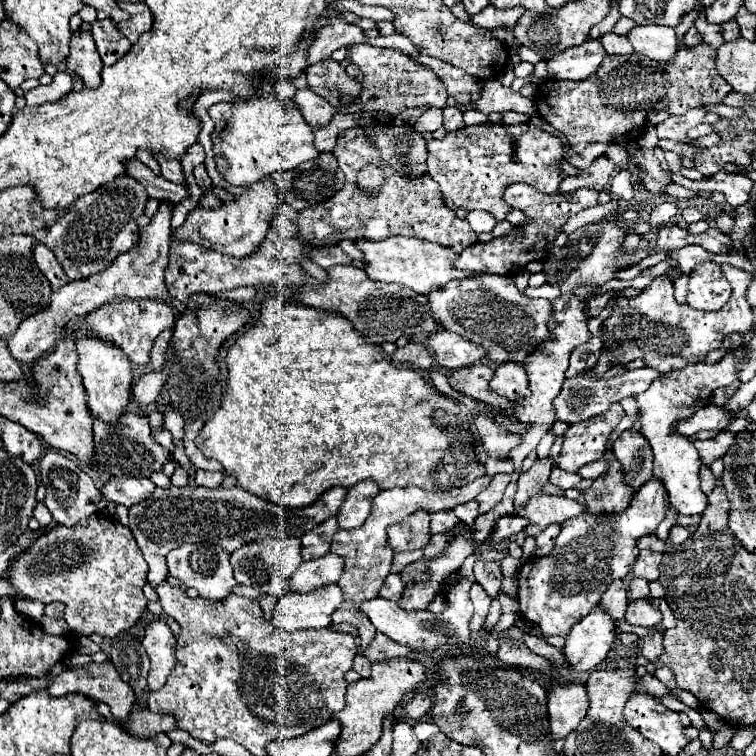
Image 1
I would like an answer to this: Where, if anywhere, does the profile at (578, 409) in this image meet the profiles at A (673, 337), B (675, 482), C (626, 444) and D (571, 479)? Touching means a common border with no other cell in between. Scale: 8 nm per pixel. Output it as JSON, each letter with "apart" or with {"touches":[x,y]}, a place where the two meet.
{"A":{"touches":[654,368]},"B":{"touches":[649,385]},"C":"apart","D":"apart"}

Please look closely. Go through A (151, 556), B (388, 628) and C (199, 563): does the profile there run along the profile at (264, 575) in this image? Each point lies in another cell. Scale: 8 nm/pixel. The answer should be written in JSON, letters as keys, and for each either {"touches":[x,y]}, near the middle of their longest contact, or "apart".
{"A":{"touches":[264,539]},"B":"apart","C":{"touches":[232,570]}}

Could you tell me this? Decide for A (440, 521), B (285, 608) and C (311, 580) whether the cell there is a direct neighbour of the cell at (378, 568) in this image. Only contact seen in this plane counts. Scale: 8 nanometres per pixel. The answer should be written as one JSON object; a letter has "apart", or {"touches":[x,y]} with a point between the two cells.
{"A":{"touches":[441,510]},"B":{"touches":[340,603]},"C":{"touches":[343,563]}}

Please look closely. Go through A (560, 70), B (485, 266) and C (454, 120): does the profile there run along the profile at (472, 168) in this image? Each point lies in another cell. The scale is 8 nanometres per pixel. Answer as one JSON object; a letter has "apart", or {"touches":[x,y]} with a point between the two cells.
{"A":"apart","B":{"touches":[529,185]},"C":{"touches":[456,129]}}

